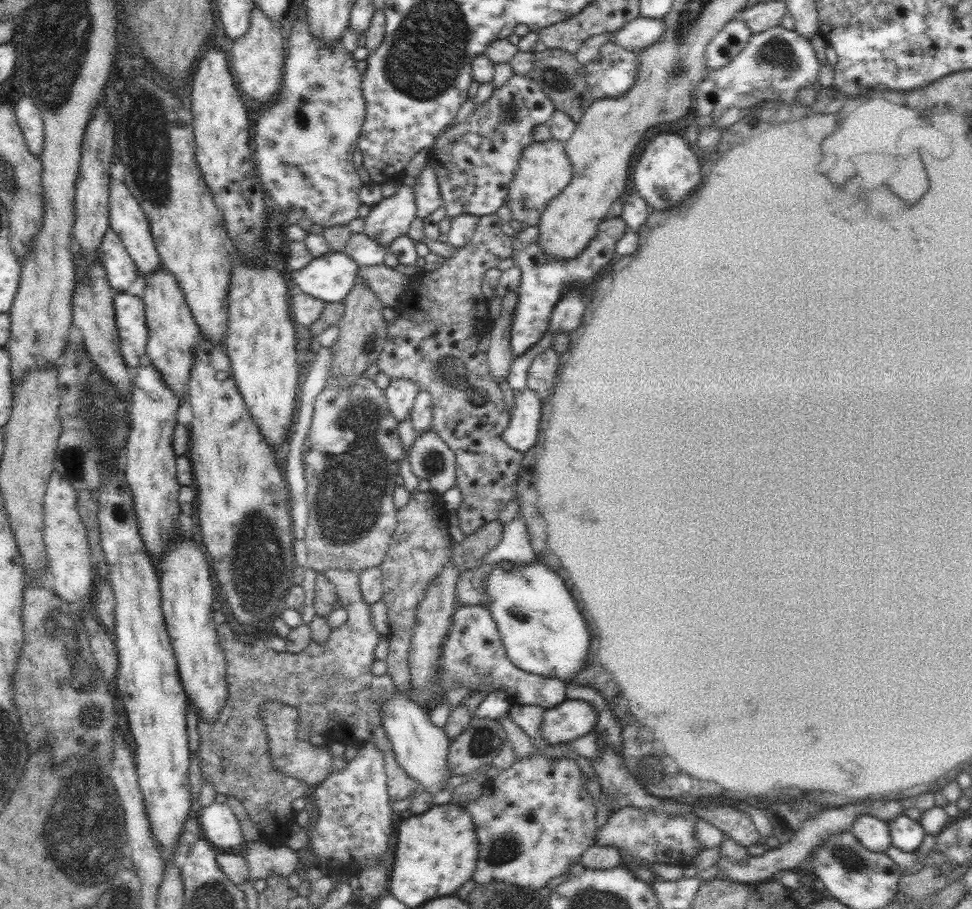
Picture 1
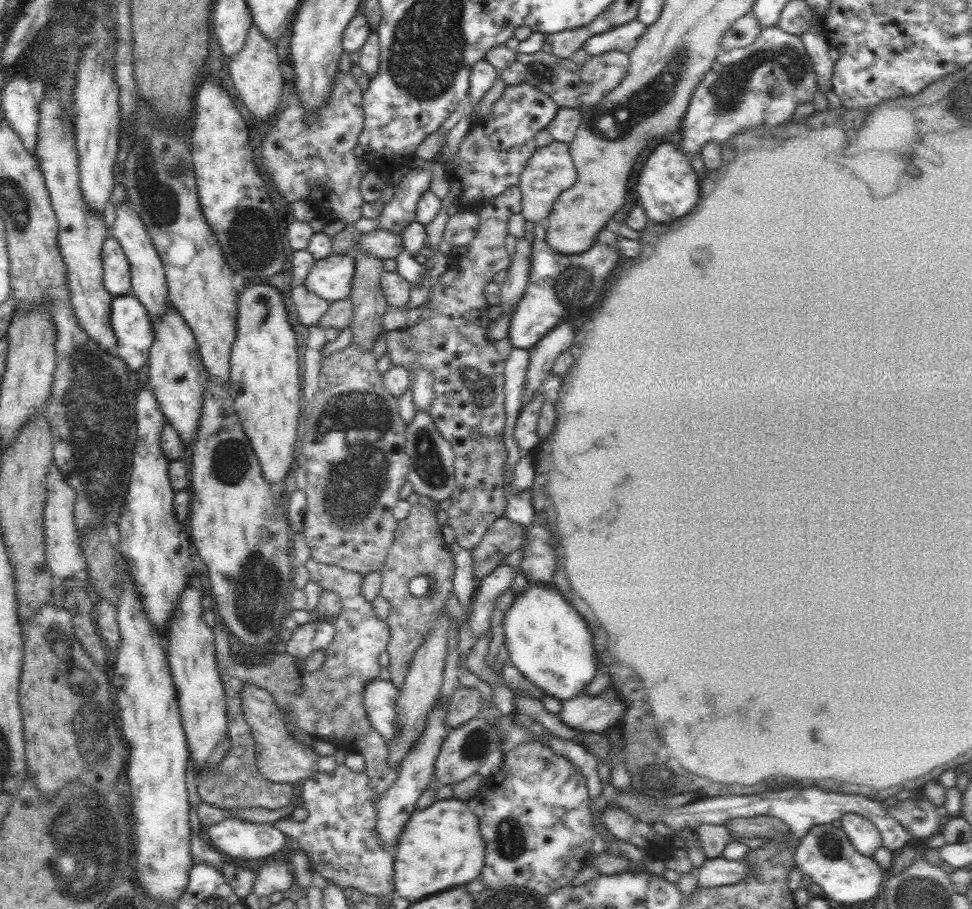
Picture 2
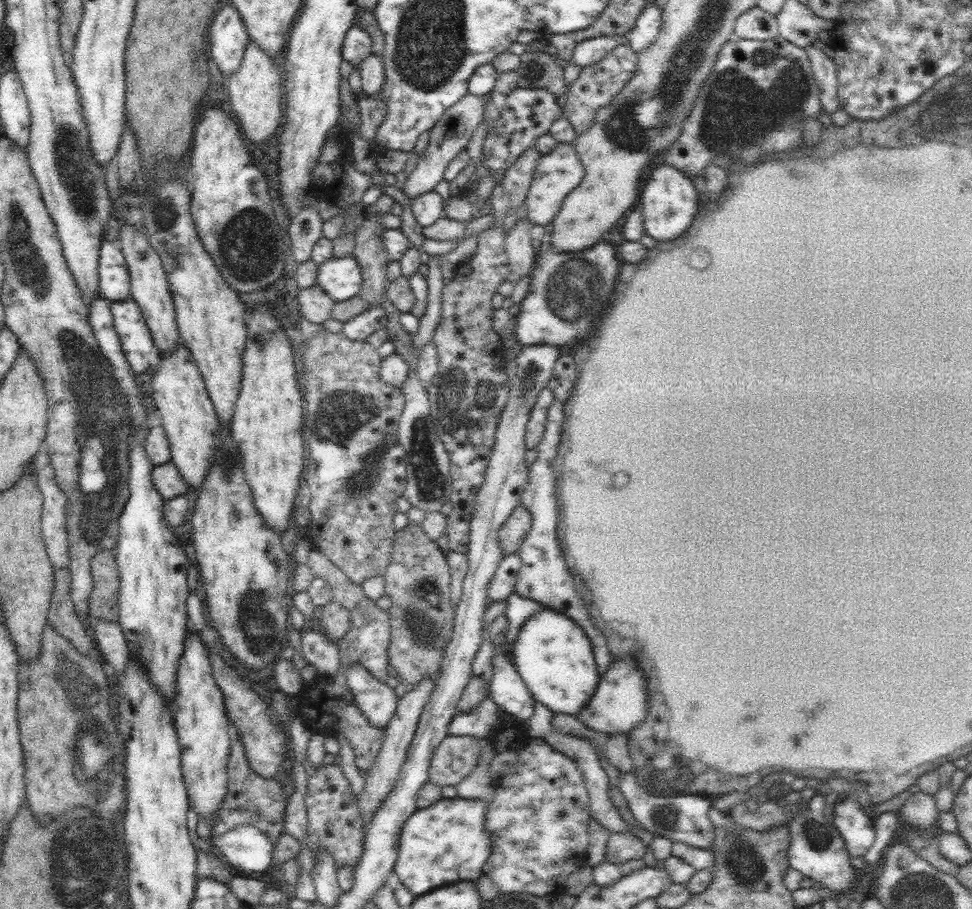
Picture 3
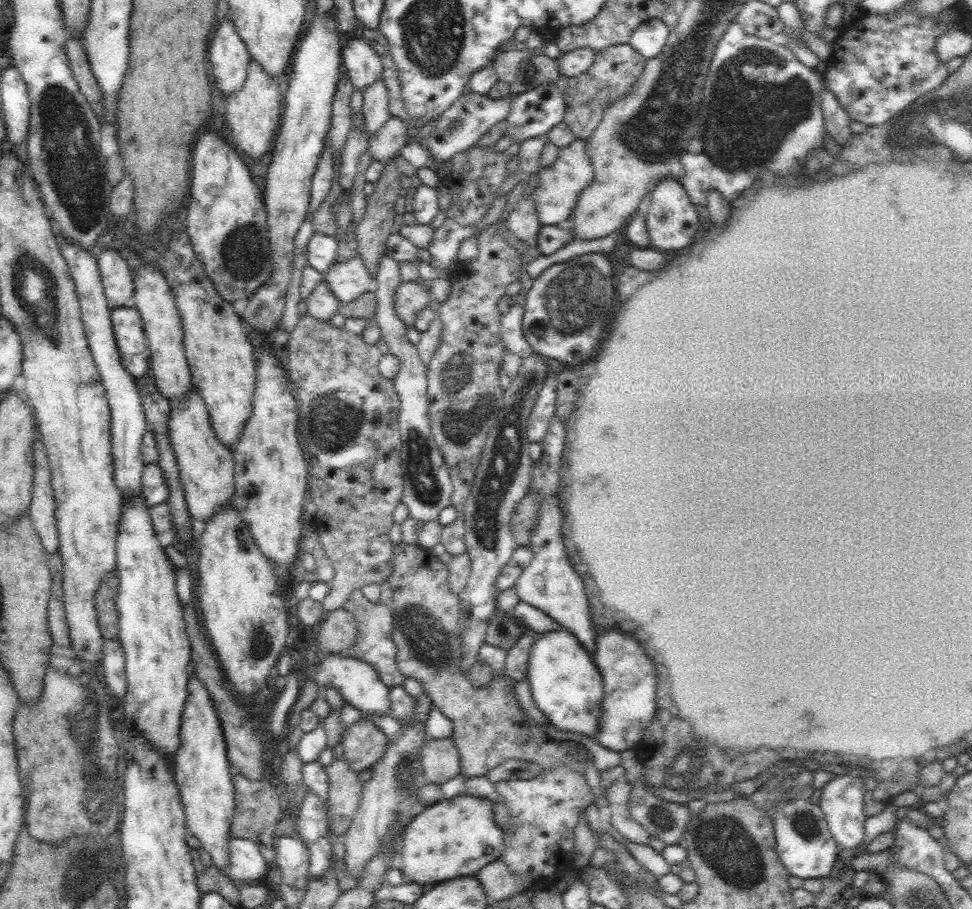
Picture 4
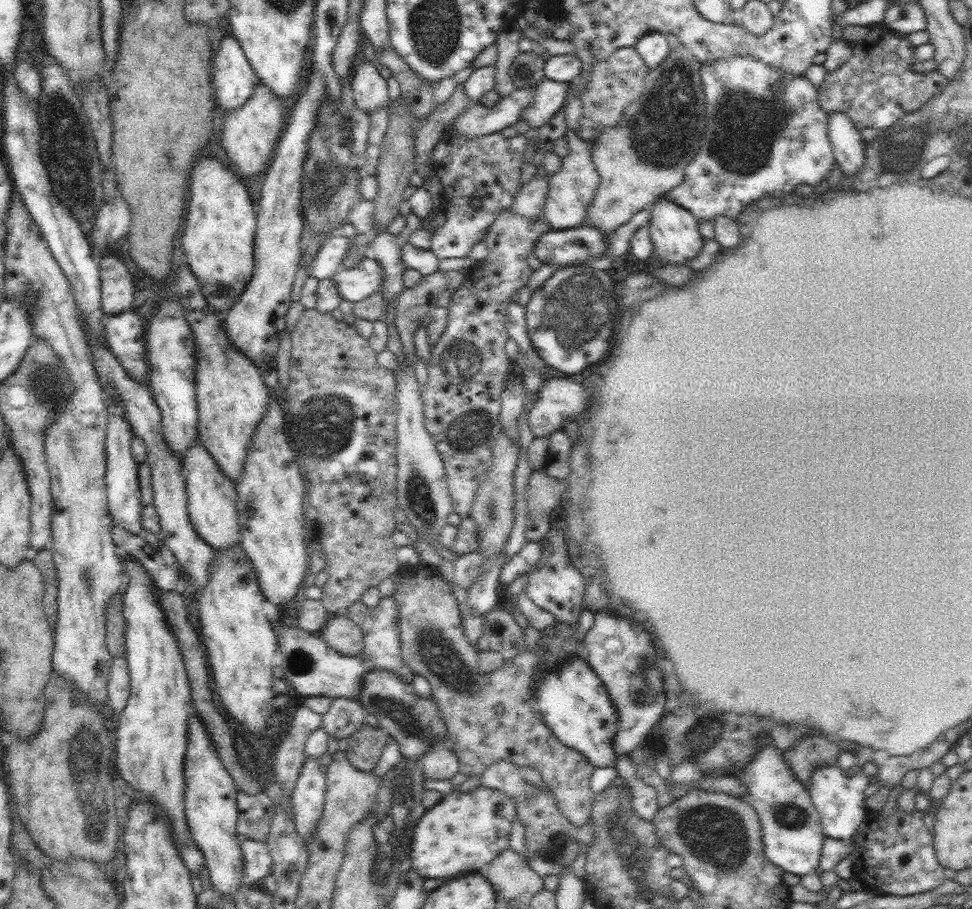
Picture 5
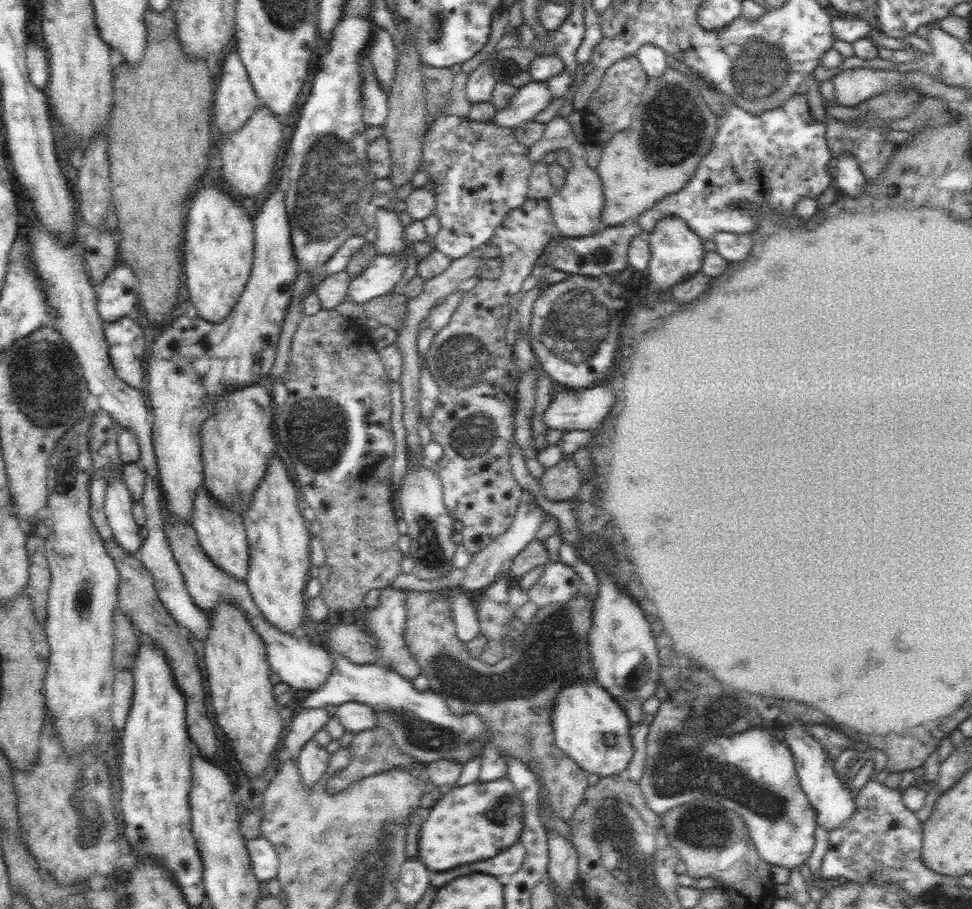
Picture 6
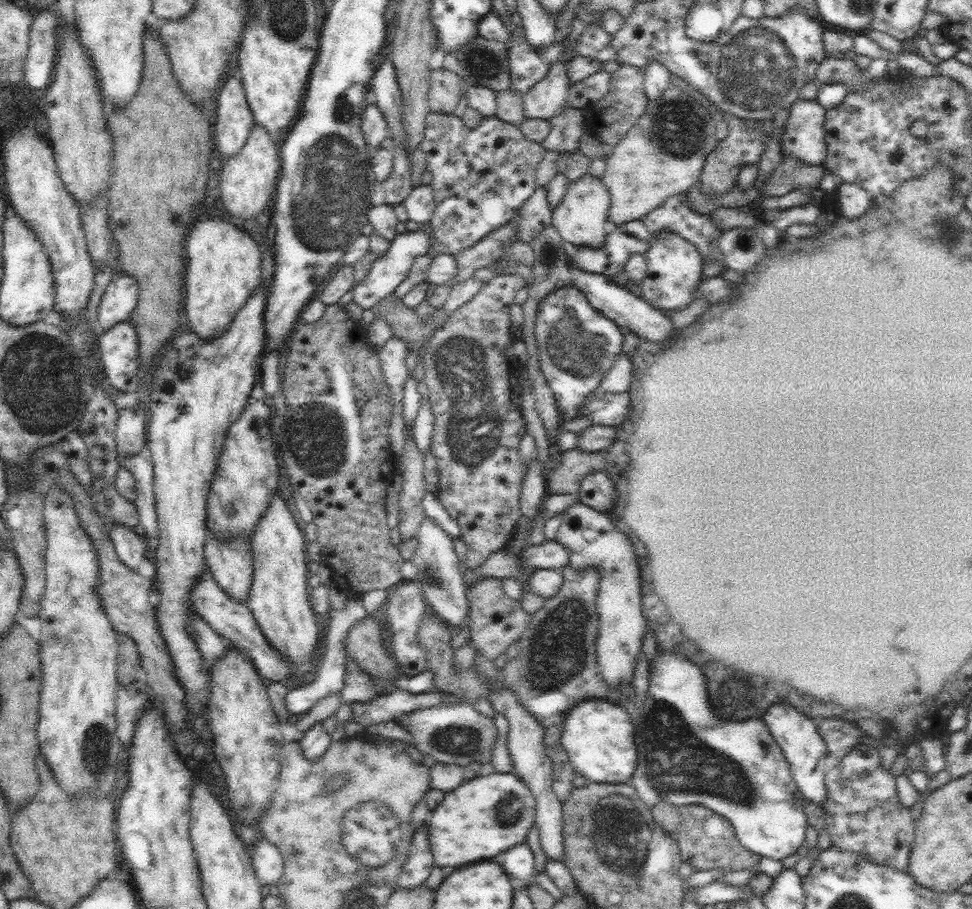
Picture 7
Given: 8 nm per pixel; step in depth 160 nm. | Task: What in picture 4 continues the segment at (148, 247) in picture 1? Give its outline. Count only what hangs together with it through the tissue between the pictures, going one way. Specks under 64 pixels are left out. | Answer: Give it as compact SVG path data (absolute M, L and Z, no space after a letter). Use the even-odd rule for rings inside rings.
M144 265L144 267L140 267L137 274L133 273L133 277L135 307L139 310L142 318L145 345L149 348L155 384L169 402L177 402L179 398L185 398L193 388L193 380L185 355L184 333L180 313L175 303L175 294L159 267Z

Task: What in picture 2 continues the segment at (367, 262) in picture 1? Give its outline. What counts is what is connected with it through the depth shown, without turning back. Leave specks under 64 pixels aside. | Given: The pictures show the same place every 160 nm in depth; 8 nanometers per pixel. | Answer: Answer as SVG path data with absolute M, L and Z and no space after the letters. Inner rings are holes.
M376 229L362 235L356 249L376 255L379 259L395 259L403 249L403 236L389 230Z

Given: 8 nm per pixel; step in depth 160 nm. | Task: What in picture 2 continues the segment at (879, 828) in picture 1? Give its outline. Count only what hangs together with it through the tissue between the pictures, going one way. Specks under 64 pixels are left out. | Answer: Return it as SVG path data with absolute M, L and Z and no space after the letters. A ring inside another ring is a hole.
M856 813L843 814L838 823L854 848L864 856L873 856L874 852L883 845L881 832L869 818Z

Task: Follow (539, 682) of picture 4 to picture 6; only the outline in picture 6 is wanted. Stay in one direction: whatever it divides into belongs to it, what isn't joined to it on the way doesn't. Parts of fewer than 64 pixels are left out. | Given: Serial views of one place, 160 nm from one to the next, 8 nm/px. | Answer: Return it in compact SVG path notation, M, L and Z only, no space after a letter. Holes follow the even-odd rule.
M595 678L571 682L557 694L551 723L556 746L586 772L600 777L618 775L626 770L633 757L633 728L626 711Z

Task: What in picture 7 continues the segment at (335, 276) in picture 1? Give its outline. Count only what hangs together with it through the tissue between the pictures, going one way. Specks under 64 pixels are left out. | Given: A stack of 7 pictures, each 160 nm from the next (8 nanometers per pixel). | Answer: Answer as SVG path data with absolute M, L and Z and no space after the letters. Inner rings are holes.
M422 227L415 231L407 230L405 233L398 233L391 240L388 250L372 263L369 273L364 280L356 282L352 288L353 302L364 310L383 307L383 300L386 300L389 294L394 294L398 285L407 277L415 259L428 252L432 241L432 236L427 234Z

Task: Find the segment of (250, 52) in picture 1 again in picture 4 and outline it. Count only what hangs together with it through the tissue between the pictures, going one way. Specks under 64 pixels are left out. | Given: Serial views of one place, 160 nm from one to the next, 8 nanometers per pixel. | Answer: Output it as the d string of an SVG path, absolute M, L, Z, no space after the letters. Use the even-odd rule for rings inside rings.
M250 60L244 87L238 92L228 94L225 100L226 122L230 128L230 132L228 132L230 144L234 144L244 154L248 154L256 160L260 156L264 156L268 150L272 150L281 124L282 101L283 95L281 95L275 77L270 77L258 65L258 62Z

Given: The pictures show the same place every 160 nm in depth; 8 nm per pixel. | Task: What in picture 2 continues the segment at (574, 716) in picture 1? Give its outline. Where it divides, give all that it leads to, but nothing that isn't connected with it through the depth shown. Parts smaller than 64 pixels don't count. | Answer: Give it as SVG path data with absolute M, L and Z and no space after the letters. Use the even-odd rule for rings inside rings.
M613 684L596 696L582 692L570 700L562 700L561 704L562 711L558 715L562 722L578 732L602 733L621 725L626 710Z

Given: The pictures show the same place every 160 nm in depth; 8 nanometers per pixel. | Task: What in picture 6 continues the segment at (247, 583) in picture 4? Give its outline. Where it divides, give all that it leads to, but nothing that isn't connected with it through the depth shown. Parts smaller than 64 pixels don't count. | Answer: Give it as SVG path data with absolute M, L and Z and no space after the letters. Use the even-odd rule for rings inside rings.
M222 601L216 610L207 614L210 619L209 631L204 645L204 664L206 665L207 690L212 697L212 706L216 713L216 722L230 740L230 748L234 750L237 760L249 778L262 776L268 764L274 756L274 748L282 734L282 720L278 715L279 703L272 692L270 681L271 669L266 657L266 645L262 638L251 626L246 618L247 614L234 603L234 601Z

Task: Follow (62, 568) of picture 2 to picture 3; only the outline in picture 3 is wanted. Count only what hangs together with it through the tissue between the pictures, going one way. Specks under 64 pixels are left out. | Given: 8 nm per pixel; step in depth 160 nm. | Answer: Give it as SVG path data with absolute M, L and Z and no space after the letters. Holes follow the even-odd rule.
M37 452L35 466L39 492L42 493L41 530L47 556L52 566L70 568L70 552L66 521L66 495L55 479L54 467L47 452Z

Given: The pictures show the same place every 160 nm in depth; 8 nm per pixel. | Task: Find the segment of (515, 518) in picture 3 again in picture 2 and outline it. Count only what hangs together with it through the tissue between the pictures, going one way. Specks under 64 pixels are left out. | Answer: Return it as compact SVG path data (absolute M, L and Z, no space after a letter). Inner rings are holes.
M505 516L492 523L482 541L471 552L476 580L483 579L503 564L510 554L525 545L526 538L527 528Z

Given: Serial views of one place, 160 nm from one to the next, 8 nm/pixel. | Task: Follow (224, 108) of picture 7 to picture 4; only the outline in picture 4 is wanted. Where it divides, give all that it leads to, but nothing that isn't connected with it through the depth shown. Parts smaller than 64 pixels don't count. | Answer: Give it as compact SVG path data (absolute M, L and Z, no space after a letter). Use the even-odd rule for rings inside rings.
M228 17L218 26L209 44L208 58L218 88L226 95L240 91L246 83L251 57Z

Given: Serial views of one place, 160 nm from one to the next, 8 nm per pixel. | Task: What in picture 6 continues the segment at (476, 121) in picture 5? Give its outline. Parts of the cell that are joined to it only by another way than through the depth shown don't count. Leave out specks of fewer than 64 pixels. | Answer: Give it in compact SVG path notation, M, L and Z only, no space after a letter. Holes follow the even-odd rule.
M530 82L516 93L506 109L495 110L492 123L515 128L522 123L534 121L538 113L548 108L552 99L552 91L545 82Z

